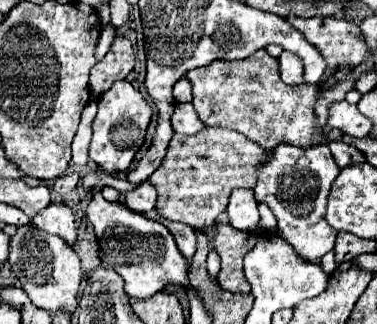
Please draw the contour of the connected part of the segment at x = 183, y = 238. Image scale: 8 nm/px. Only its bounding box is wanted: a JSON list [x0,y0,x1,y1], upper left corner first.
[162,221,196,261]

